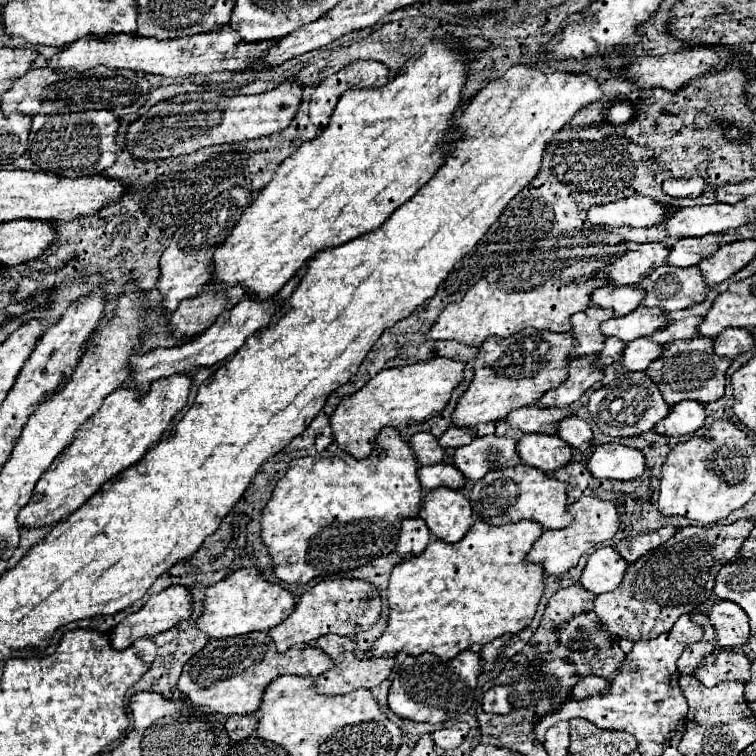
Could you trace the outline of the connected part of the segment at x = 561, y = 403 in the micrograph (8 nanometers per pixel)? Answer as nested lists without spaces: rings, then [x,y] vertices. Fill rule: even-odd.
[[[592,357],[572,359],[568,379],[560,387],[548,391],[538,401],[538,405],[540,407],[568,407],[574,401],[578,401],[594,383],[604,379],[604,371],[594,367],[594,361],[596,359]]]

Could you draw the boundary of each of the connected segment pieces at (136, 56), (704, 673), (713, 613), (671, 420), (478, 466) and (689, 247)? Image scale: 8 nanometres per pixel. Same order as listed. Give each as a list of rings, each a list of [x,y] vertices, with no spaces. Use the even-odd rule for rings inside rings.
[[[222,25],[210,33],[190,35],[182,39],[160,41],[156,37],[130,37],[130,35],[108,35],[108,37],[84,37],[56,53],[46,65],[54,69],[84,69],[104,65],[110,69],[132,69],[142,73],[156,73],[166,77],[182,77],[192,73],[214,73],[214,71],[244,71],[258,59],[268,55],[268,49],[276,45],[274,39],[258,43],[246,43],[230,25]]]
[[[714,649],[704,661],[703,667],[695,671],[695,677],[707,687],[713,687],[724,679],[736,679],[740,683],[750,681],[750,659],[742,649]]]
[[[720,601],[710,609],[710,621],[718,635],[718,645],[724,649],[742,647],[748,641],[748,615],[730,601]]]
[[[682,401],[672,407],[672,413],[666,419],[656,423],[654,431],[660,435],[672,435],[672,437],[692,435],[704,425],[704,419],[706,419],[706,411],[702,403]]]
[[[476,437],[470,445],[454,451],[454,465],[472,481],[482,479],[488,471],[514,467],[520,463],[514,437]]]
[[[706,235],[702,239],[680,239],[672,247],[670,259],[666,259],[666,263],[674,267],[698,265],[702,259],[714,255],[722,243],[722,235]]]

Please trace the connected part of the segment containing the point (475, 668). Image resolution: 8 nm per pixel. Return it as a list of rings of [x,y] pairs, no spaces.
[[[464,651],[462,655],[450,661],[442,661],[432,653],[406,657],[390,685],[388,705],[402,719],[426,721],[426,723],[452,721],[472,707],[476,681],[480,673],[482,673],[482,657],[480,653],[474,651]]]

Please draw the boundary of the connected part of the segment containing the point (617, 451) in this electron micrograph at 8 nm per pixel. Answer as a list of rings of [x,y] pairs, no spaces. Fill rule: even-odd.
[[[598,445],[588,461],[588,471],[598,479],[634,481],[644,473],[644,453],[626,445]]]

